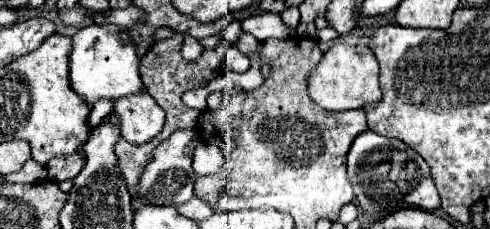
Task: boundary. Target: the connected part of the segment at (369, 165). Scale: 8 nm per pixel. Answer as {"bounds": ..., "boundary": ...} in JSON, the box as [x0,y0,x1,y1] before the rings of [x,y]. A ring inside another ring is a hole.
{"bounds":[347,129,441,211],"boundary":[[[369,129],[365,133],[357,135],[357,139],[353,141],[353,145],[347,153],[347,175],[349,175],[351,185],[355,189],[359,189],[363,195],[371,187],[375,187],[375,183],[391,181],[399,189],[399,195],[401,195],[399,199],[405,201],[409,207],[419,207],[425,211],[435,211],[441,207],[441,197],[433,183],[433,177],[431,177],[431,171],[429,171],[429,165],[425,163],[425,159],[421,155],[417,155],[405,143],[383,137]]]}

